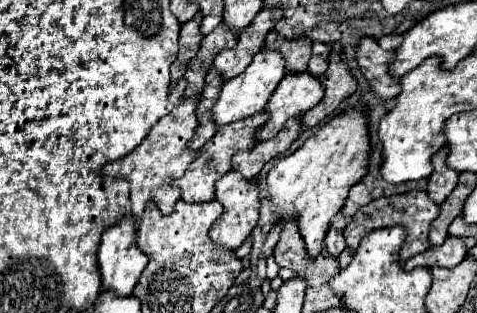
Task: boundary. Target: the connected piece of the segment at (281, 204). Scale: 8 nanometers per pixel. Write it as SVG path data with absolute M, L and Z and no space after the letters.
M354 107L330 119L330 123L324 123L322 129L316 135L308 137L300 149L288 157L276 159L274 167L270 169L266 183L272 213L280 223L294 221L298 225L310 259L316 259L320 255L328 223L344 205L348 189L366 175L368 151L370 145L366 117L362 107Z

